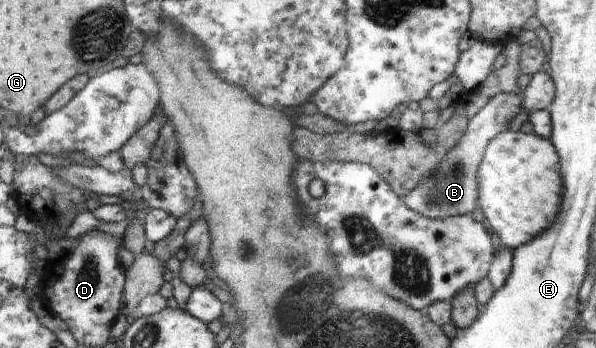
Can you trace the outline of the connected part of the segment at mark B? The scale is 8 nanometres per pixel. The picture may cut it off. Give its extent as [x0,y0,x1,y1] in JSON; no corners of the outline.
[402,90,523,219]

